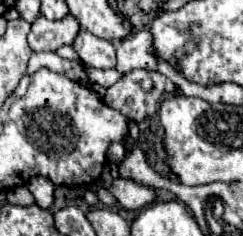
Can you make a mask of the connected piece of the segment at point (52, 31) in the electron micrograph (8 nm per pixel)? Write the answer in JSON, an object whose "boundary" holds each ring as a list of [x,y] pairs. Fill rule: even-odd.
{"boundary":[[[40,16],[28,34],[28,44],[32,52],[56,52],[64,44],[72,44],[76,32],[80,30],[80,24],[66,16],[62,20],[50,22],[44,16]]]}

